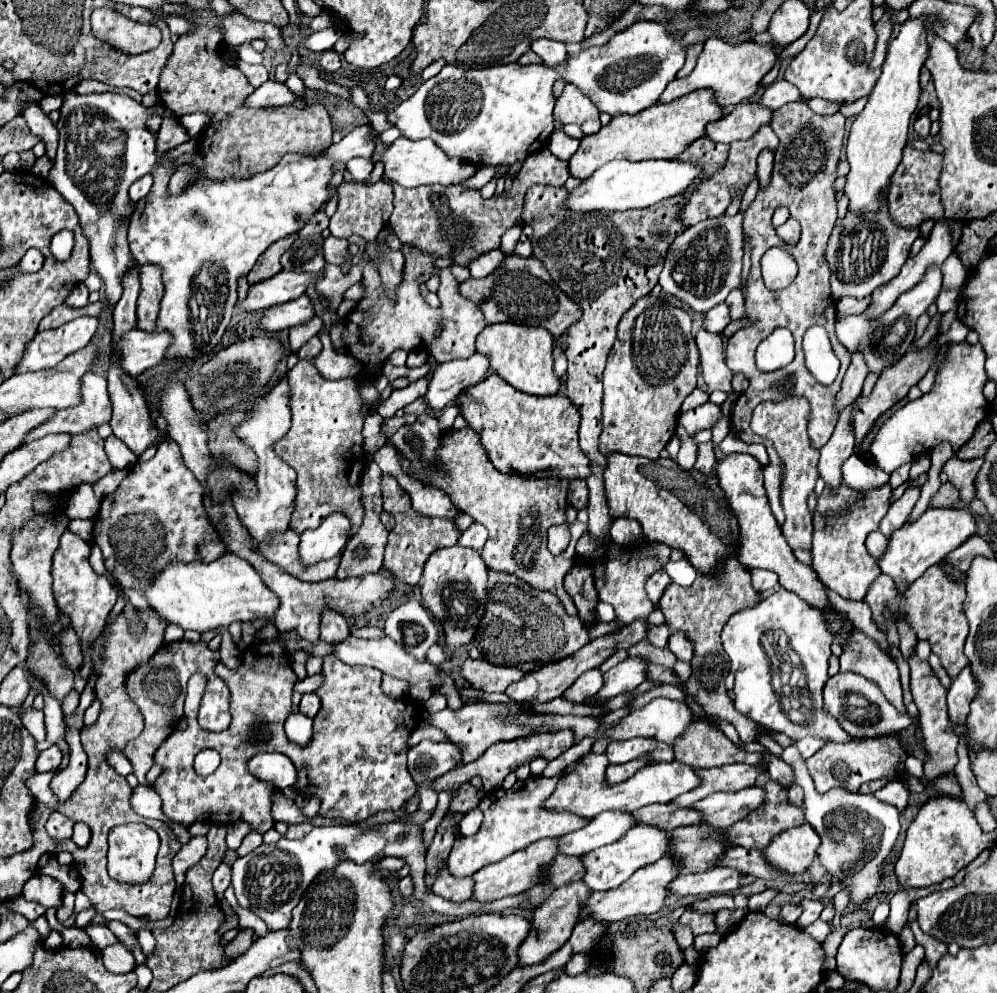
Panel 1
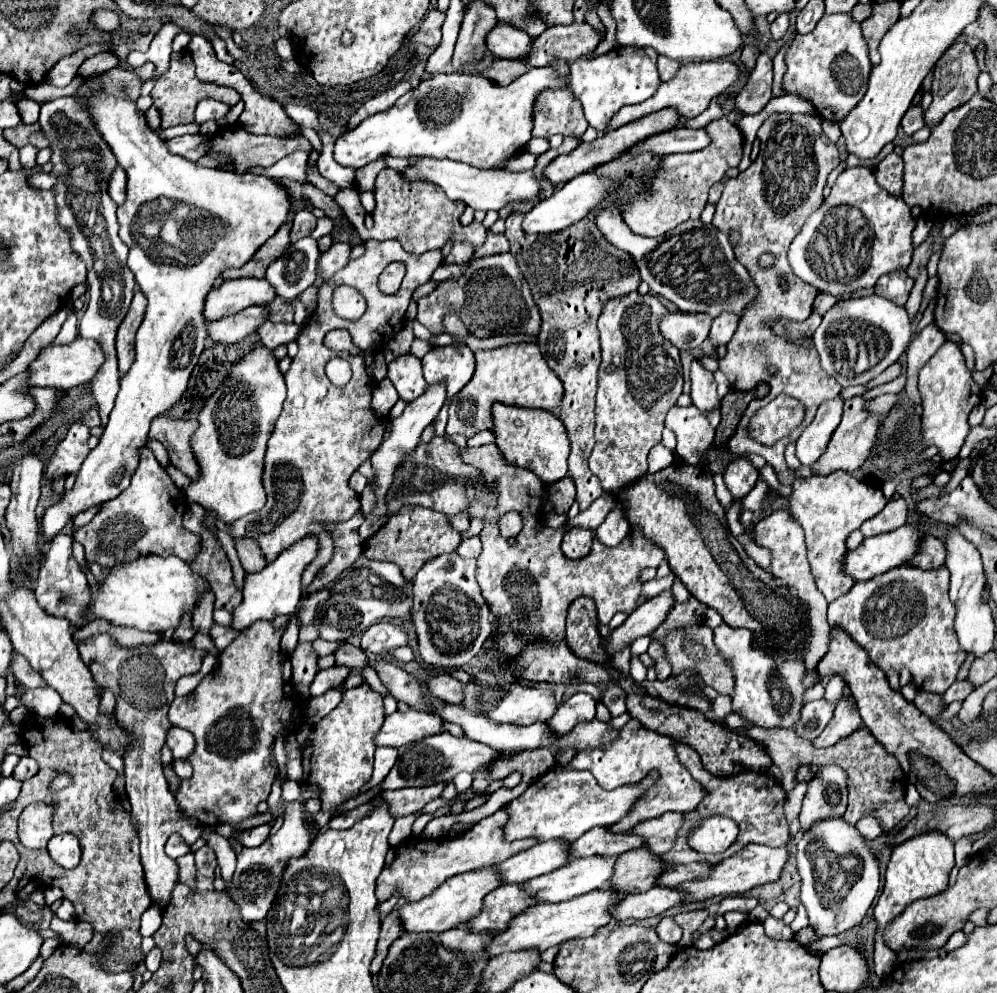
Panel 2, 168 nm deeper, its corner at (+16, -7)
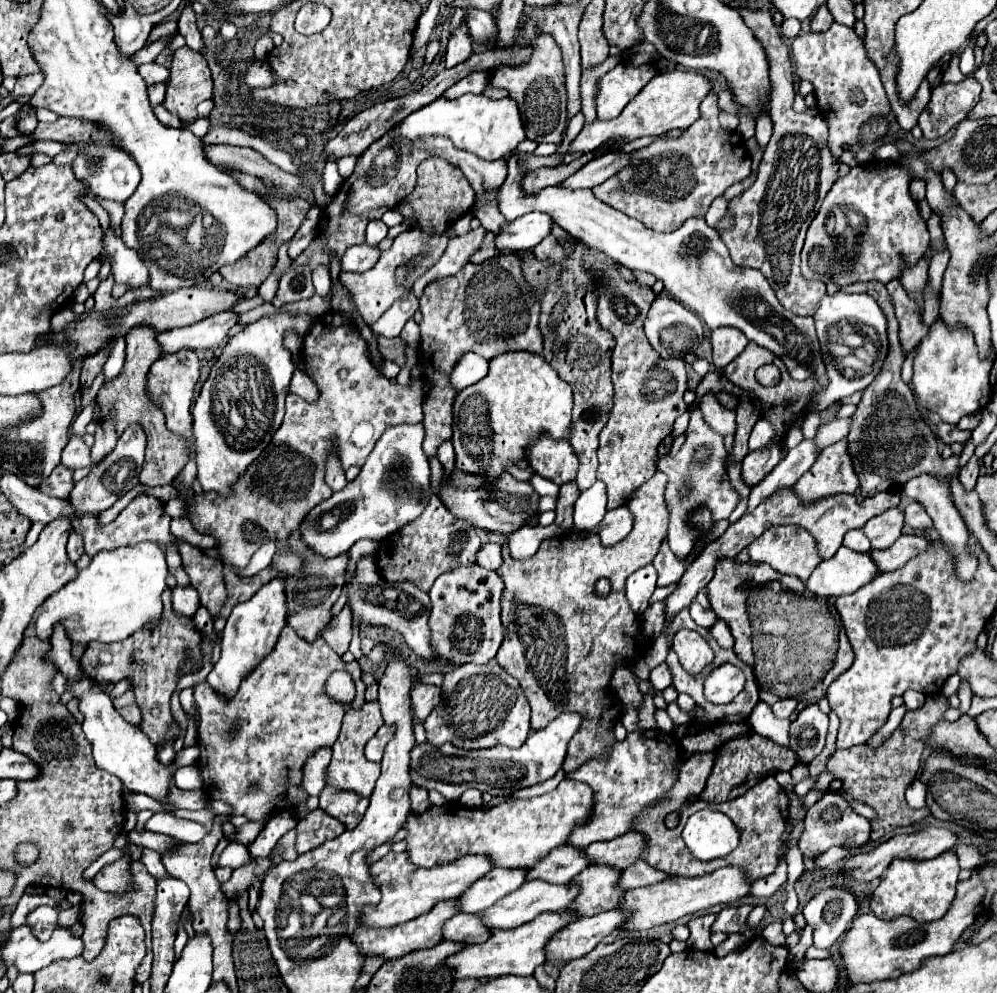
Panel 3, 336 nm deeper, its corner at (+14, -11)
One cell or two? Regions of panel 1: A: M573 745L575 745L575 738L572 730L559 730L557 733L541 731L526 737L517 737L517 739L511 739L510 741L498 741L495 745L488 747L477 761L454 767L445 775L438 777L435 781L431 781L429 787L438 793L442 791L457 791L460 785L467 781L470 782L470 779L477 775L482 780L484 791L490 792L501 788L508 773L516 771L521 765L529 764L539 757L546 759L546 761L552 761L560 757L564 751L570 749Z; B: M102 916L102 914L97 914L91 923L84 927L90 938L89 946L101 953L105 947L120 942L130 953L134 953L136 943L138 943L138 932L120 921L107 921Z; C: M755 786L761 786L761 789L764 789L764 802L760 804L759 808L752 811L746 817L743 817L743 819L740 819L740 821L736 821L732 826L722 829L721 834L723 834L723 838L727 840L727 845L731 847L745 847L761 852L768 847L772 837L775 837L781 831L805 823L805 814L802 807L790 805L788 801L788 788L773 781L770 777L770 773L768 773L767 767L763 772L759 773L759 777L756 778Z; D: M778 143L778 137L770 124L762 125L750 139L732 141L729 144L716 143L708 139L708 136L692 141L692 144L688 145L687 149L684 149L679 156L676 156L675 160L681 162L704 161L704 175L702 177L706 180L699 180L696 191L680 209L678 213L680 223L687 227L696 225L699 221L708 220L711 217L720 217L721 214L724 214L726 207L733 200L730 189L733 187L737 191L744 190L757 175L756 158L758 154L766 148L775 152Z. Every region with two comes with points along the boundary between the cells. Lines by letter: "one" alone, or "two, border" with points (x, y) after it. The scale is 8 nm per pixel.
A: one
B: two, border (91, 923), (99, 922), (105, 924), (119, 941)
C: one
D: two, border (729, 144), (727, 156), (722, 166), (706, 179)

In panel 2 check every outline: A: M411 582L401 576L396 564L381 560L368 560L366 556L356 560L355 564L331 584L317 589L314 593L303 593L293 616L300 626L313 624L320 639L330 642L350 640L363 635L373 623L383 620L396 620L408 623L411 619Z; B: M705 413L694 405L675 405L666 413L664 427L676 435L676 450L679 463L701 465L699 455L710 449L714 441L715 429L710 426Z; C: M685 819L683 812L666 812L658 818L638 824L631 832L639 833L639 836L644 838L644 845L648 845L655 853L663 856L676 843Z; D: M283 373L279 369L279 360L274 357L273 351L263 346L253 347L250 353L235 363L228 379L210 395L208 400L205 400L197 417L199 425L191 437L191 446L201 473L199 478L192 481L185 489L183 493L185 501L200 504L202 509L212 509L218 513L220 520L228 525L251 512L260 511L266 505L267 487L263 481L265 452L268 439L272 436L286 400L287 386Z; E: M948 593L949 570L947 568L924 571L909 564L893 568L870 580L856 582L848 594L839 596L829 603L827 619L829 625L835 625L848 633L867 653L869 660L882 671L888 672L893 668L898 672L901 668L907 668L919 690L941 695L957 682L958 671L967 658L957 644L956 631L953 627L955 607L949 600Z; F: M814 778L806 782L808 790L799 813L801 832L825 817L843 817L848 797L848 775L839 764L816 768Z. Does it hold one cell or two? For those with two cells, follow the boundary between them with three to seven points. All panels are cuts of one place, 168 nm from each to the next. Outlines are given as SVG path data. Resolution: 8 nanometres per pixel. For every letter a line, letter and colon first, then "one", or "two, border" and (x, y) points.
A: one
B: one
C: one
D: one
E: one
F: one

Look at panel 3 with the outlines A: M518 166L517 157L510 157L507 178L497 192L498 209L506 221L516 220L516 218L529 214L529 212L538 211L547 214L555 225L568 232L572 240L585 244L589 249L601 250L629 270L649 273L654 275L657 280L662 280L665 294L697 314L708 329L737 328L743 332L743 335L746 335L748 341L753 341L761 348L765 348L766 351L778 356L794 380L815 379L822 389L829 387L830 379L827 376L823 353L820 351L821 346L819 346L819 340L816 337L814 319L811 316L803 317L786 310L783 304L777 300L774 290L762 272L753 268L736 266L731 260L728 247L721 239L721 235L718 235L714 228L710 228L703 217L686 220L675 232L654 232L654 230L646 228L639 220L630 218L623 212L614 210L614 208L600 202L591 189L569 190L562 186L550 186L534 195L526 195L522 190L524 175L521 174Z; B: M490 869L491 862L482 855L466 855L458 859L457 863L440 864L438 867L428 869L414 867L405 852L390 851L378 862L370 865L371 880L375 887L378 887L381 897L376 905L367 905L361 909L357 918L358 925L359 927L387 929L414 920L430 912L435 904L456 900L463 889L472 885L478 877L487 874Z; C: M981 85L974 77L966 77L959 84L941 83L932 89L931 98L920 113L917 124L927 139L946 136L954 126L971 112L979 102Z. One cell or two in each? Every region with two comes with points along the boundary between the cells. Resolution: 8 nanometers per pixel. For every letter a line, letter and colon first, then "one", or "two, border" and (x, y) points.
A: one
B: one
C: one

